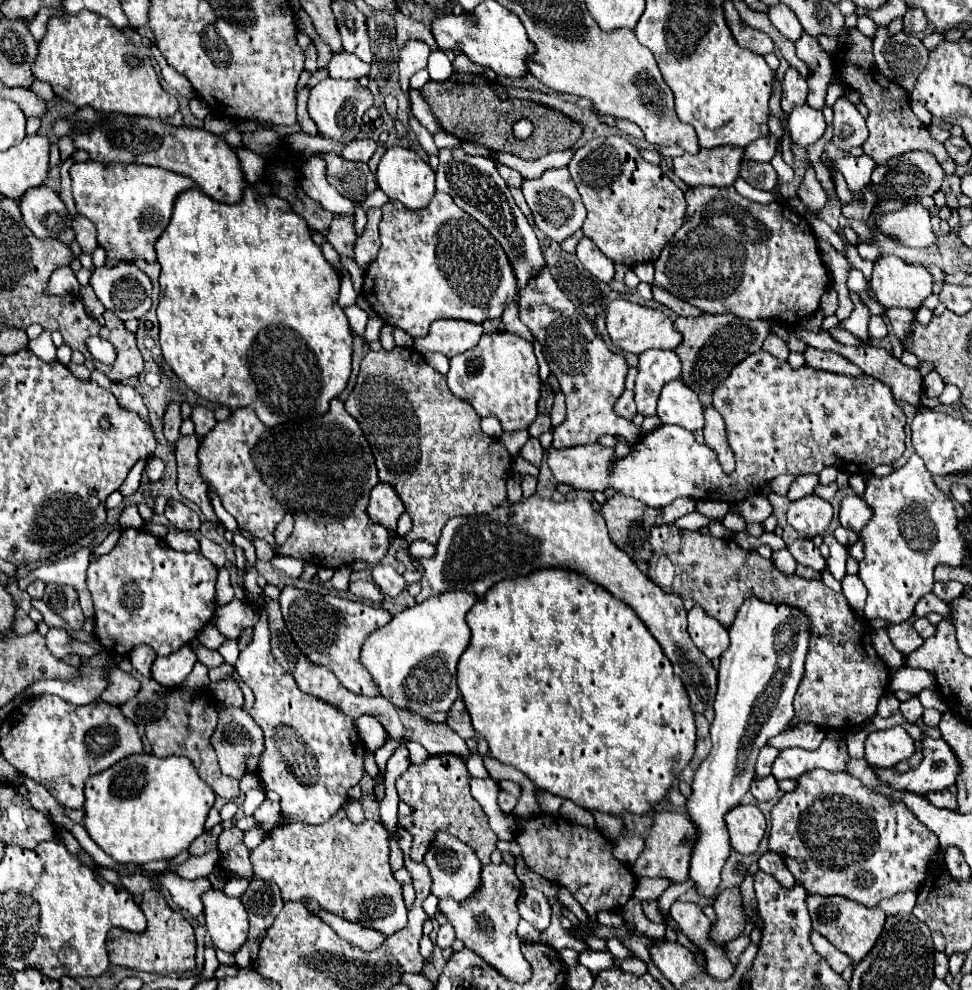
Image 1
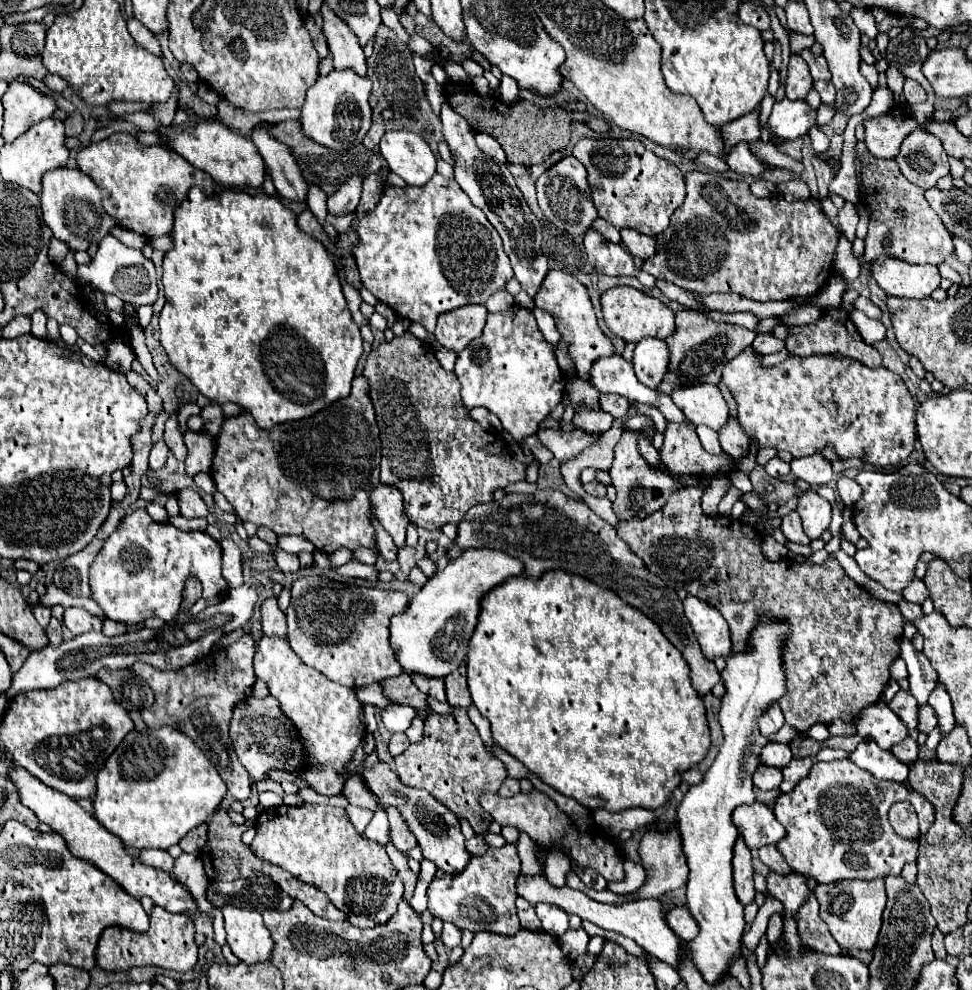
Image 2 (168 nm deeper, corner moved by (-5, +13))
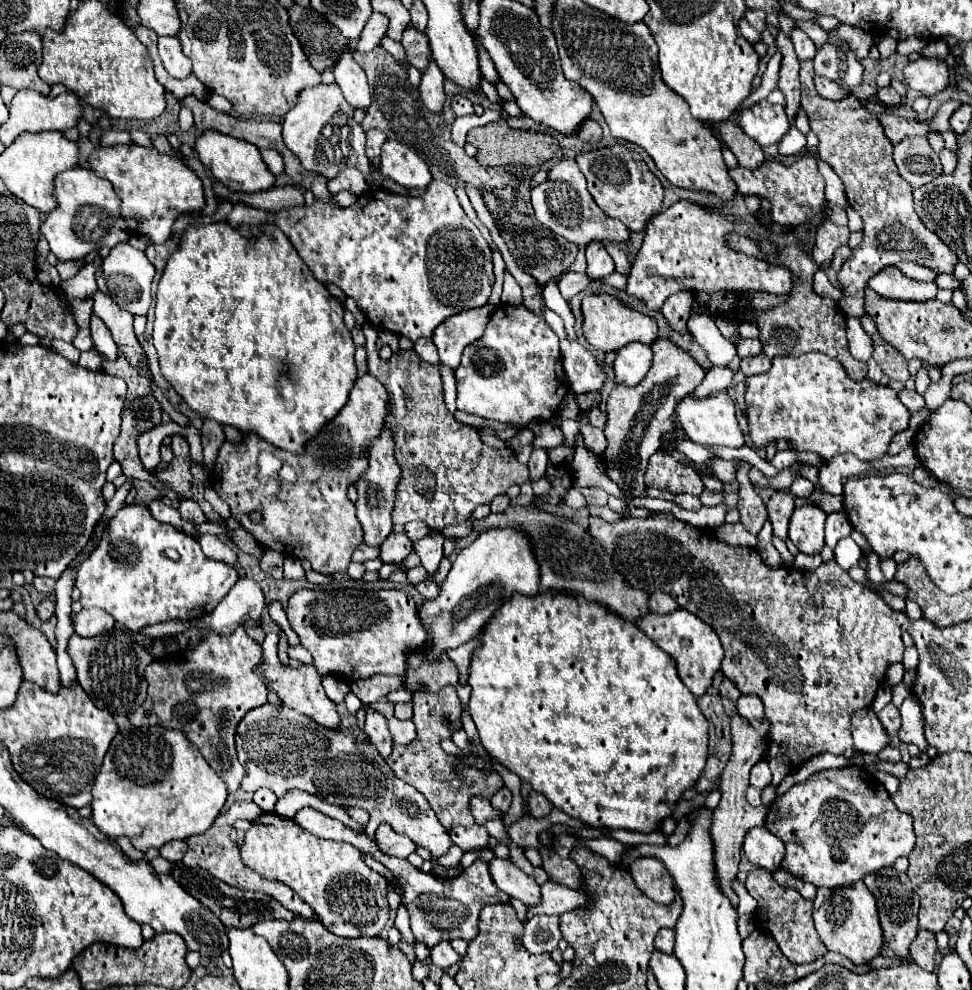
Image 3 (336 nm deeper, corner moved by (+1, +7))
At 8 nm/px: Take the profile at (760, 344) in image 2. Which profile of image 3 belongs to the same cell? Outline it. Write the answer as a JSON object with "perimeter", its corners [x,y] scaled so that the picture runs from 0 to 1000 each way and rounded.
{"perimeter":[[[778,359],[778,361],[767,361],[761,365],[761,375],[765,379],[780,379],[790,375],[794,369],[794,363],[790,363],[788,359]]]}

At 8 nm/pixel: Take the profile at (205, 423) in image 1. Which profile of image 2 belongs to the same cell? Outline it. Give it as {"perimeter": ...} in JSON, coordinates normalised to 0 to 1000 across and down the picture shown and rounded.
{"perimeter":[[[216,407],[216,409],[212,409],[212,411],[208,411],[208,423],[210,423],[210,433],[218,439],[218,441],[222,441],[224,439],[224,435],[226,435],[226,429],[228,429],[228,425],[230,425],[230,417],[228,417],[228,413],[226,413],[226,409],[224,407]]]}

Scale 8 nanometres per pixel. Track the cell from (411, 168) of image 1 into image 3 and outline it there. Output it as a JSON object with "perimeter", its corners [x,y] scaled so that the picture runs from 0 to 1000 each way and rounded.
{"perimeter":[[[397,142],[393,146],[391,165],[385,175],[391,183],[403,181],[405,185],[420,191],[438,189],[444,183],[440,167],[428,155],[424,155],[424,151],[409,142]]]}

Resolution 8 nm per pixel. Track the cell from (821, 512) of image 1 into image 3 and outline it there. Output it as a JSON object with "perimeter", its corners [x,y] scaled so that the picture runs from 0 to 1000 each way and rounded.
{"perimeter":[[[819,512],[811,530],[811,544],[821,553],[823,559],[844,561],[848,553],[848,526],[850,518],[844,512]]]}

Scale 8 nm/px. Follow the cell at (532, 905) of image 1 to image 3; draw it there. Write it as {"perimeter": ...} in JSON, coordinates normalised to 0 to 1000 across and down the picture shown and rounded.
{"perimeter":[[[547,926],[541,934],[539,934],[539,957],[549,963],[549,965],[558,965],[558,963],[566,963],[574,957],[574,951],[578,948],[576,942],[576,934],[574,934],[574,926]]]}

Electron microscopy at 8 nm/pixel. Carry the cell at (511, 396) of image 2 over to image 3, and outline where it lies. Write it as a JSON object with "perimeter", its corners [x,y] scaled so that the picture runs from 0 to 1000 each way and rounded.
{"perimeter":[[[514,308],[508,314],[498,338],[477,353],[473,371],[467,377],[471,393],[469,411],[473,415],[492,419],[500,425],[529,427],[531,431],[537,431],[547,423],[568,423],[580,399],[584,397],[580,373],[576,369],[576,353],[572,336],[564,330],[564,326],[558,320],[549,318],[541,310],[531,308]]]}

